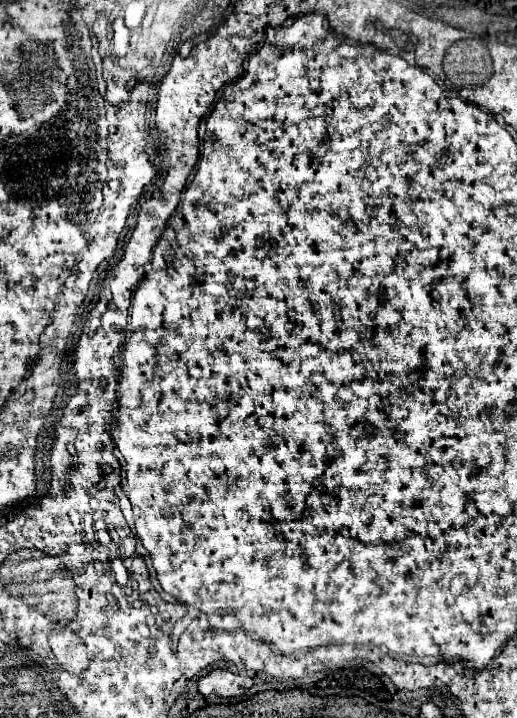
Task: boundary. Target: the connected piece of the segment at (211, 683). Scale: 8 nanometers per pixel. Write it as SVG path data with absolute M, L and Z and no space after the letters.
M212 670L210 674L198 680L198 692L202 696L236 696L242 690L248 690L252 680L248 676L238 676L228 670Z

